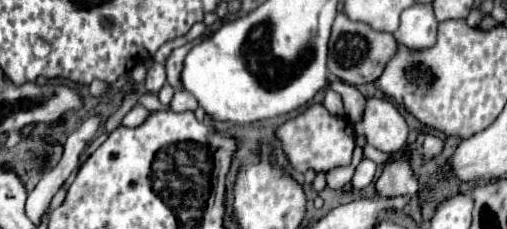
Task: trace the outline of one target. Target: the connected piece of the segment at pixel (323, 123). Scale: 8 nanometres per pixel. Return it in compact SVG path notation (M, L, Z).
M312 104L296 118L284 122L276 130L276 138L282 142L282 150L286 160L292 164L294 170L306 172L328 172L338 166L350 166L352 152L356 148L356 132L354 124L342 116L330 114L324 104Z

